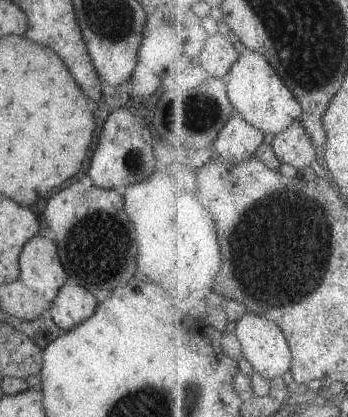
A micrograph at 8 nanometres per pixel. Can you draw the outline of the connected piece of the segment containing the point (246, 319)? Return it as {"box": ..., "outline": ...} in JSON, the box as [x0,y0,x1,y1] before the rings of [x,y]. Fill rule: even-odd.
{"box":[235,313,293,379],"outline":[[[246,313],[235,323],[244,358],[266,379],[276,379],[290,370],[293,362],[288,338],[274,321]]]}

